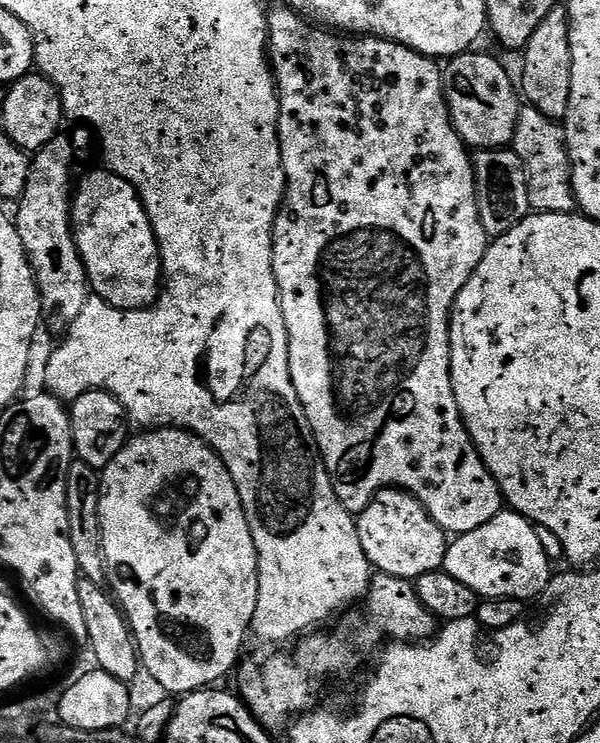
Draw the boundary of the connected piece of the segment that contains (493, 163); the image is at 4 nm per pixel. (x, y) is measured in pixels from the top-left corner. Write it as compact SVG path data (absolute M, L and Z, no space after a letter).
M511 147L486 148L477 151L472 156L472 169L476 179L476 201L478 202L478 218L482 218L482 226L489 238L495 238L514 230L518 222L522 222L530 214L531 204L527 190L527 170L523 166L522 158Z

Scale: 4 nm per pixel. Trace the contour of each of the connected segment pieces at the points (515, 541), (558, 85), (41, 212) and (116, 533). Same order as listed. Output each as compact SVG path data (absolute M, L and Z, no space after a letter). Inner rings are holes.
M502 510L486 526L478 526L478 530L461 532L449 543L448 553L444 559L443 571L449 572L458 582L466 582L470 590L474 590L481 598L518 598L531 602L535 596L540 596L547 590L553 579L554 571L548 565L548 552L540 541L541 533L537 525L520 515L519 512Z
M557 6L538 22L538 30L530 42L522 49L524 69L518 72L518 88L523 99L548 119L560 122L570 110L570 22L567 7ZM528 99L528 100L527 100Z
M58 134L46 146L32 156L30 178L26 178L26 190L15 205L14 223L18 238L22 238L24 252L36 275L36 289L40 291L42 308L62 326L71 325L90 295L88 272L80 257L80 251L72 230L72 197L74 176L72 163L76 152L64 134Z
M161 428L159 430L148 430L144 436L133 435L128 443L124 445L123 450L118 454L118 458L114 458L114 462L110 462L110 466L103 469L102 483L100 485L100 534L101 546L104 548L104 557L107 560L107 587L110 589L111 595L117 604L120 605L125 616L128 617L128 625L132 627L132 637L136 639L136 646L140 649L140 663L145 673L149 672L162 687L168 692L178 692L177 694L187 694L190 692L198 692L206 688L219 685L220 679L227 674L228 671L235 669L241 663L242 655L240 651L244 648L244 639L250 636L252 627L252 619L256 613L258 606L258 558L256 557L256 547L254 546L254 538L250 534L250 526L246 522L246 514L244 507L240 501L240 495L236 489L236 484L232 480L232 476L228 472L227 466L220 461L220 457L200 439L199 436L193 436L191 432L182 432L179 428Z

